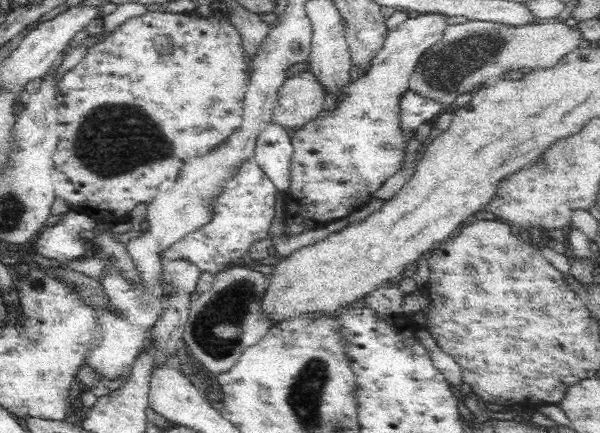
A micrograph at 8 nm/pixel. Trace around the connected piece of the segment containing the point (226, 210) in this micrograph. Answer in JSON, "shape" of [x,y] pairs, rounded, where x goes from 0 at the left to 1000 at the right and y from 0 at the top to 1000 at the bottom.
{"shape":[[[412,374],[398,390],[398,406],[375,425],[375,443],[362,457],[358,503],[335,531],[312,540],[302,559],[288,561],[262,587],[262,605],[315,598],[335,626],[363,630],[383,605],[410,591],[423,557],[445,552],[445,536],[457,497],[462,497],[462,434],[438,406],[427,374]]]}

